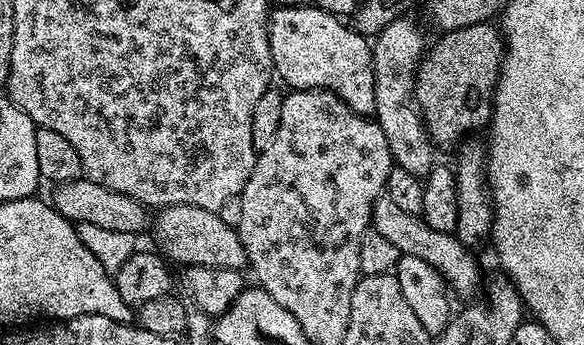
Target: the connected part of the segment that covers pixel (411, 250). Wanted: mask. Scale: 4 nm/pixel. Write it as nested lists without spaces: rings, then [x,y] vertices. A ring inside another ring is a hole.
[[[382,192],[375,200],[371,226],[382,233],[389,243],[395,244],[402,255],[419,256],[419,260],[427,260],[427,264],[431,264],[431,268],[441,274],[442,280],[456,297],[458,294],[461,298],[469,298],[476,292],[477,285],[481,282],[481,266],[473,255],[476,253],[461,243],[456,233],[435,232],[435,228],[428,226],[420,214],[403,212],[403,208],[398,208],[387,192]]]

